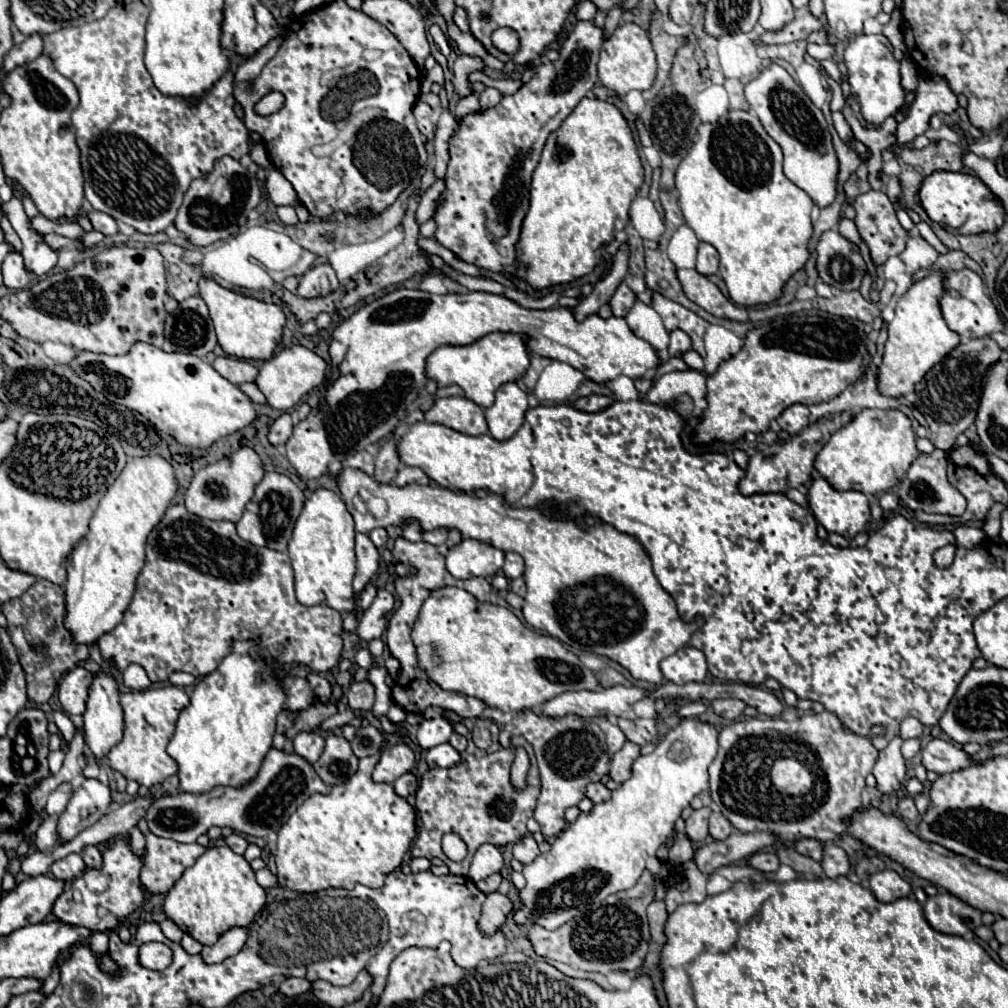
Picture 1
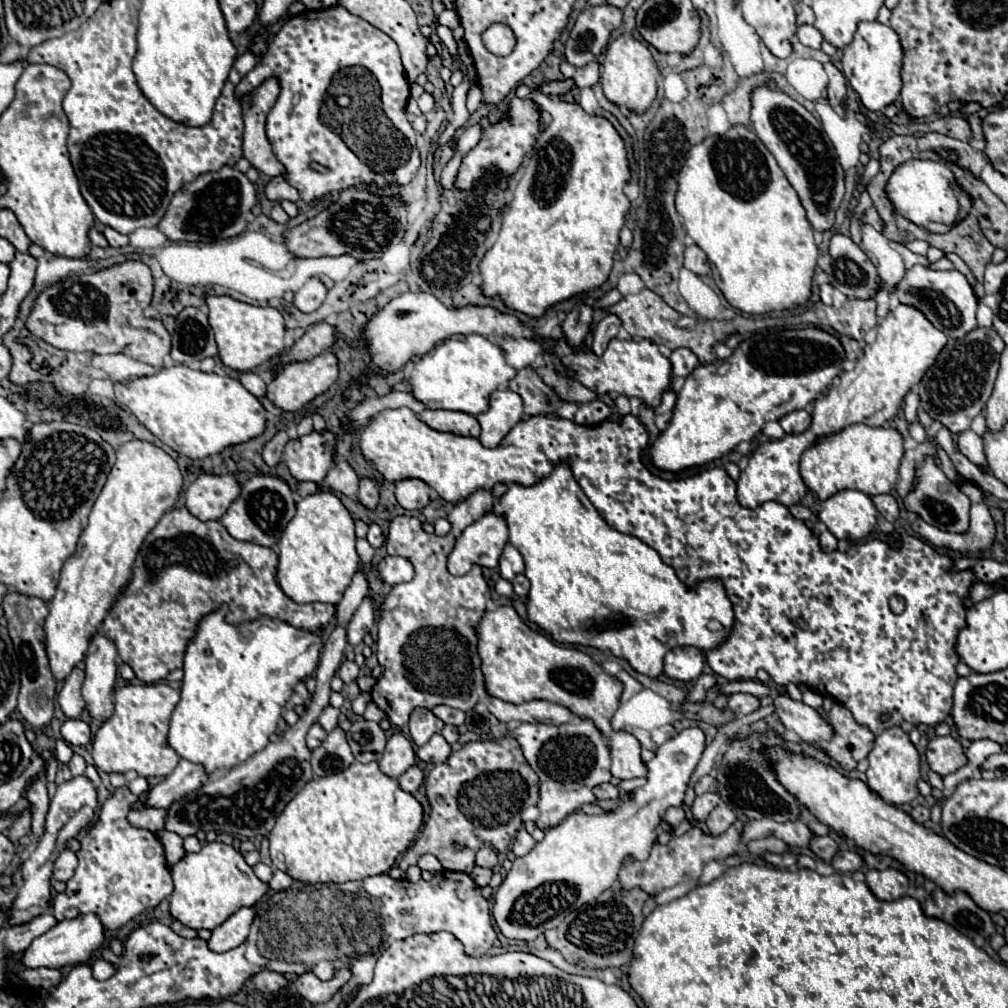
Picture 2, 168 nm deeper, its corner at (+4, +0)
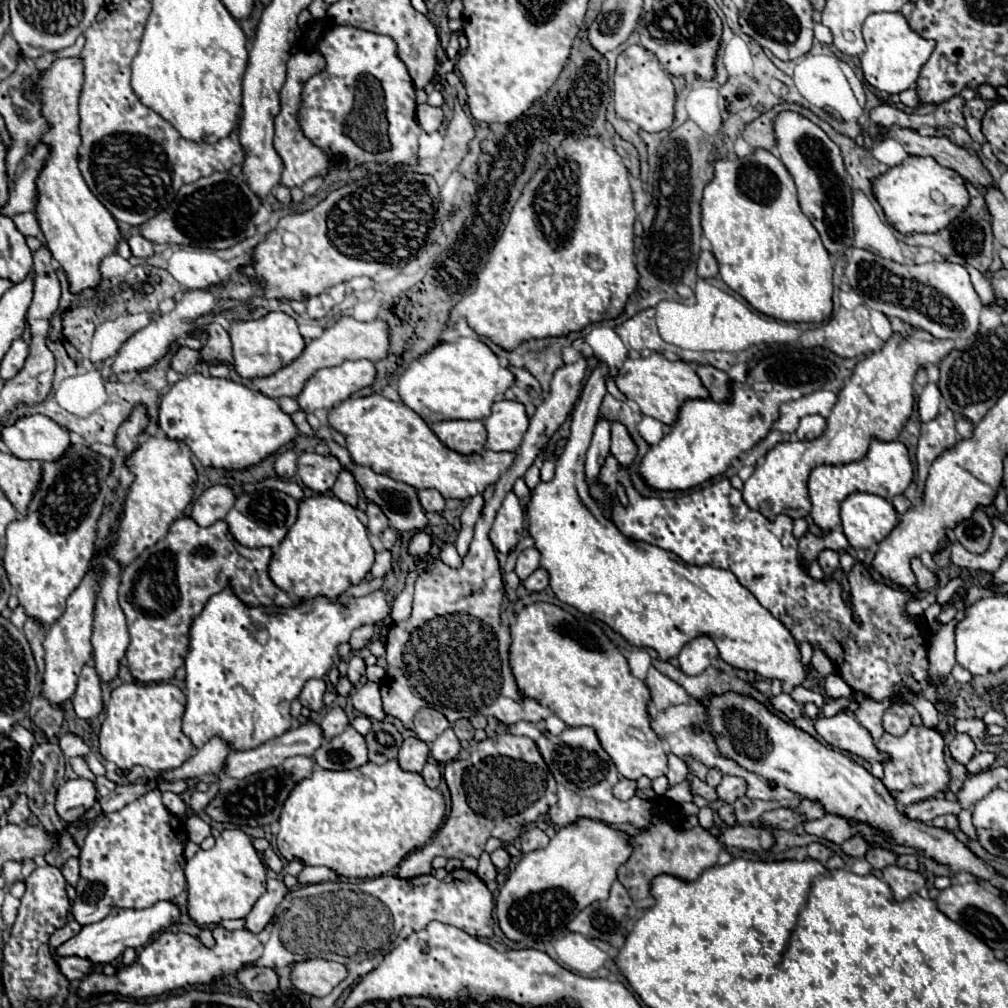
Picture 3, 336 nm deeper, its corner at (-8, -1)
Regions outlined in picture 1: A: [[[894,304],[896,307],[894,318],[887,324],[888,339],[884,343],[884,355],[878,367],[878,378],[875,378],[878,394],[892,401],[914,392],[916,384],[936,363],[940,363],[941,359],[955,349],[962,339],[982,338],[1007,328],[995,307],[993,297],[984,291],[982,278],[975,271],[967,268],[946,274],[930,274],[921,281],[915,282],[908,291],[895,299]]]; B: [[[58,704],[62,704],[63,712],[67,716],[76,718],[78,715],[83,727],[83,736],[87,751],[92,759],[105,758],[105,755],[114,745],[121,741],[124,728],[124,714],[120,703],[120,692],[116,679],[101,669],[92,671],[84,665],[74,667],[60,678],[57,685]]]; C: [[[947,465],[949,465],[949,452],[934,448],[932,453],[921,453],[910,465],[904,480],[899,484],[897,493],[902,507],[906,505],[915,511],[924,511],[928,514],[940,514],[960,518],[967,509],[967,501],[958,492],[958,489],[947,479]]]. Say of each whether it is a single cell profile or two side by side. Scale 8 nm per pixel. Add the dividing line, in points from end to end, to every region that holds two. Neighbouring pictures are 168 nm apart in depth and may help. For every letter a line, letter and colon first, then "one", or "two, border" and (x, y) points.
A: two, border (943, 274), (941, 280), (943, 290), (937, 300), (939, 311), (947, 326), (961, 339)
B: two, border (94, 672), (87, 690), (85, 709), (81, 718)
C: one

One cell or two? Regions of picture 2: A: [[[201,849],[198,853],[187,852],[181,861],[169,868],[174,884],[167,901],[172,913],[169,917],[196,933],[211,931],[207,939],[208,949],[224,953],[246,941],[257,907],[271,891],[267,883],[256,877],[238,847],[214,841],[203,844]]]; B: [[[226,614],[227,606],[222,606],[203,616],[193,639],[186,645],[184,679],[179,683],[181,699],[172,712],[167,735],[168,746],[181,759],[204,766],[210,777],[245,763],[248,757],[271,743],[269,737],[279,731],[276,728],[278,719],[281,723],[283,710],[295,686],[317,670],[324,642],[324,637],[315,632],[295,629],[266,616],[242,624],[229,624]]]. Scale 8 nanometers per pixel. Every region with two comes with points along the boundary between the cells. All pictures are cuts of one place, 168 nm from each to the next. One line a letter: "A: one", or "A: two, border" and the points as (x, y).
A: two, border (256, 907), (241, 907), (211, 932)
B: one

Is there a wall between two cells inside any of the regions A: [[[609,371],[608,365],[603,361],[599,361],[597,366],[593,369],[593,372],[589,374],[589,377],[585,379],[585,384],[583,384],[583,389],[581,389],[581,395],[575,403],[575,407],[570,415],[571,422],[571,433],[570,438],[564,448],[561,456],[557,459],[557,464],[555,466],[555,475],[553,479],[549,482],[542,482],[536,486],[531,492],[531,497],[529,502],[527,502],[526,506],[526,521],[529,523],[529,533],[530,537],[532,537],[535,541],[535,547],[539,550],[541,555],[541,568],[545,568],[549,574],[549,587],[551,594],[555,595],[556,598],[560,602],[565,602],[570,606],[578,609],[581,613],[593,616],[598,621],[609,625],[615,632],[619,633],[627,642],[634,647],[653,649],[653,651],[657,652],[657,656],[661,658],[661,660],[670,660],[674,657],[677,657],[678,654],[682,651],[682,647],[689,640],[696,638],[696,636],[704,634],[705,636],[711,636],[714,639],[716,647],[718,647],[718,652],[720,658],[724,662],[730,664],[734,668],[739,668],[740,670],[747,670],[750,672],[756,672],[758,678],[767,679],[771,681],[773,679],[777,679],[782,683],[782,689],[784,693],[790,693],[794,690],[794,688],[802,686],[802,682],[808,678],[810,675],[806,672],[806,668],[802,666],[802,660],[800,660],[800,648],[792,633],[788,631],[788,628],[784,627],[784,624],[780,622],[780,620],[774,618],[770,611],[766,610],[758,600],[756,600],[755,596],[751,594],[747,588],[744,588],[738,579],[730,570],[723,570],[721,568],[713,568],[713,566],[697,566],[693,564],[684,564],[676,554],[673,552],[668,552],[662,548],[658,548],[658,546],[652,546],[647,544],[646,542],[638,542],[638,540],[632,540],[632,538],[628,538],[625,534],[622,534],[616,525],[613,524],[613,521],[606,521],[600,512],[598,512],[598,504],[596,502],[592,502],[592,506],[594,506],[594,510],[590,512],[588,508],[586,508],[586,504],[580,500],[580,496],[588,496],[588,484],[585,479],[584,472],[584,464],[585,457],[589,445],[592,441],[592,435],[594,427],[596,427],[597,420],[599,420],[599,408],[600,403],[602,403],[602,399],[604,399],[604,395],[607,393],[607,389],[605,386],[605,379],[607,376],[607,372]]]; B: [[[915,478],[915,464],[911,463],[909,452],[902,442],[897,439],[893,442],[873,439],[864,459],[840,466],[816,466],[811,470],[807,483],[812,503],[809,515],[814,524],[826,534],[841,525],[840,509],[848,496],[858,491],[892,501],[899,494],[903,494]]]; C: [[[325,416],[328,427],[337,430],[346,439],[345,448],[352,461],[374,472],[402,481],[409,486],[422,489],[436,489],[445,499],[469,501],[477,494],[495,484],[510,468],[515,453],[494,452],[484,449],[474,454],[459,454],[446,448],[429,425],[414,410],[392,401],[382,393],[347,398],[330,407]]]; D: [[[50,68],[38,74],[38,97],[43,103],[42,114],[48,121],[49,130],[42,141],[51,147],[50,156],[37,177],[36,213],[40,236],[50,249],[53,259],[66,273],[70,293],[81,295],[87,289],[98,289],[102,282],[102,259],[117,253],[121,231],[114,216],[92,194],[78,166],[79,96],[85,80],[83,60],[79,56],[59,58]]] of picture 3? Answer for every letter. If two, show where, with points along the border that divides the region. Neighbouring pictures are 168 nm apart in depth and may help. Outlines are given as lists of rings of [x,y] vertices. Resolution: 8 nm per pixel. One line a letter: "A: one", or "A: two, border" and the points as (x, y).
A: one
B: one
C: one
D: one

